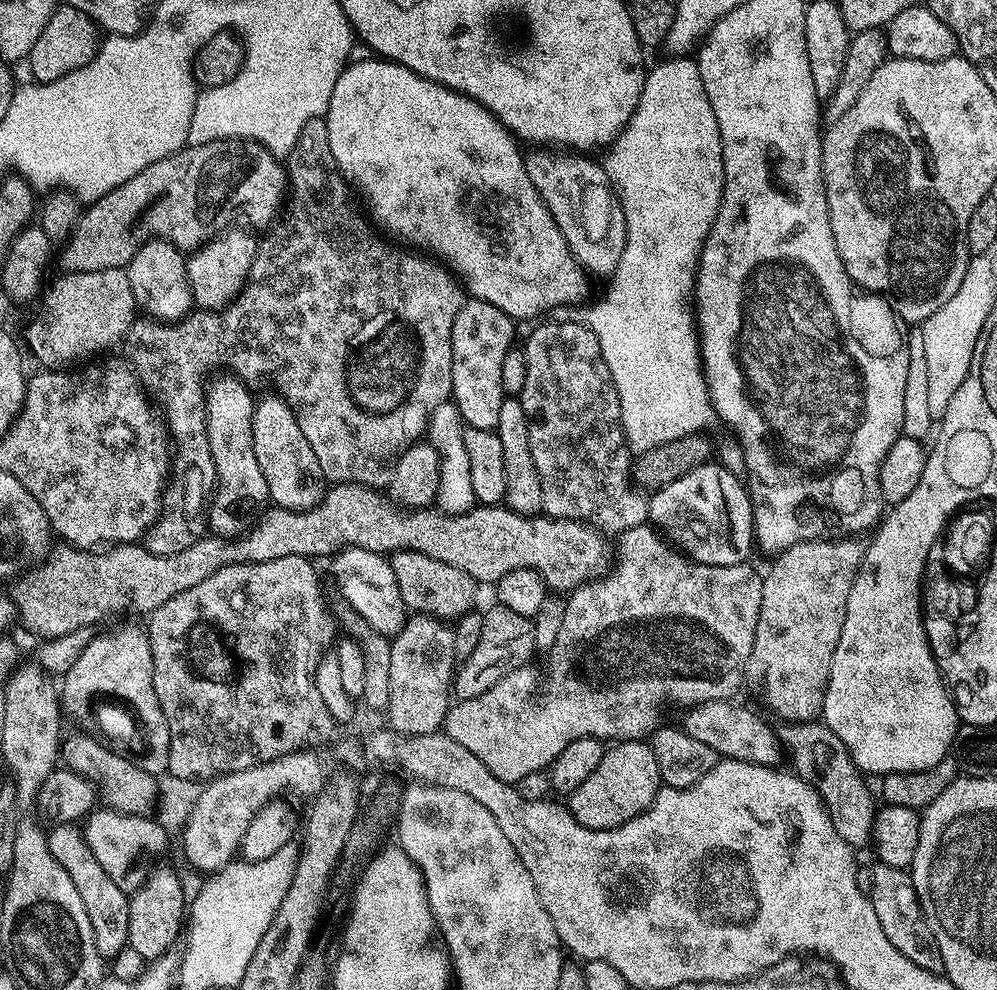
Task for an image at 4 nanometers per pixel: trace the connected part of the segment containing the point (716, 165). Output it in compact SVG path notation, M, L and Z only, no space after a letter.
M676 54L672 60L664 60L647 69L642 94L638 98L638 106L623 132L613 141L609 149L608 161L603 161L602 167L608 174L608 181L616 192L622 206L622 214L626 218L626 246L622 250L622 262L618 262L616 271L610 278L612 285L608 288L604 300L597 302L593 308L588 308L582 316L598 338L598 346L602 346L602 358L606 358L606 366L614 378L614 386L620 399L620 421L624 427L624 437L633 453L643 454L662 446L666 442L674 442L674 438L682 438L686 434L701 431L708 419L713 419L714 409L708 399L708 387L702 377L701 341L698 339L698 324L694 319L694 293L696 291L696 272L700 266L700 256L704 244L712 232L716 215L720 212L720 199L724 193L724 167L722 166L722 138L718 134L718 118L714 118L714 110L710 110L710 98L706 98L706 90L702 82L699 63L695 59L687 60L684 54Z

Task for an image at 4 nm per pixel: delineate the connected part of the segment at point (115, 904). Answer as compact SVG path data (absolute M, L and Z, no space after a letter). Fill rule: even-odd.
M58 824L48 832L50 854L58 858L58 866L70 874L78 895L86 906L86 914L90 914L90 926L94 930L94 946L98 946L101 958L111 958L128 947L128 898L129 893L114 886L106 870L98 866L98 858L90 854L90 846L86 846L84 833L76 824Z

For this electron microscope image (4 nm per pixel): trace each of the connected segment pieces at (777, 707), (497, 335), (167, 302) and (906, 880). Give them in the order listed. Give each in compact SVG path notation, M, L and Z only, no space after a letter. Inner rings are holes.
M860 538L798 542L779 553L768 572L763 573L762 610L746 676L749 681L756 683L765 702L785 721L814 720L823 713L834 650L838 646L838 638L842 638L842 622L846 622L846 601L850 599L850 586L854 586L865 547L865 541Z
M465 299L452 331L452 394L465 425L477 432L491 432L498 426L498 414L506 393L502 386L502 361L514 346L514 321L498 306L485 300Z
M150 239L134 254L128 263L130 290L134 290L137 309L149 317L165 322L181 320L193 311L194 305L188 285L188 262L185 253L169 240Z
M879 863L872 868L873 884L868 893L871 905L874 906L874 914L885 931L886 938L899 950L914 966L920 966L922 970L943 973L944 963L942 954L938 950L938 942L934 942L934 934L930 926L924 920L924 915L918 902L918 894L912 885L912 877L905 869L888 867Z

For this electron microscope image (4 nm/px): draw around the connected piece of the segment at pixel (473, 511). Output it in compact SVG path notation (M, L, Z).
M332 484L325 491L324 496L312 508L303 508L300 512L295 512L290 508L269 507L269 512L249 530L245 536L236 536L231 540L228 536L204 536L201 535L193 544L186 546L186 550L181 550L179 554L170 554L163 556L162 554L150 554L150 550L135 544L120 544L113 547L111 550L81 550L71 546L60 546L51 553L47 564L39 571L40 577L32 581L28 586L28 593L18 600L18 614L24 624L39 638L51 638L54 636L65 636L74 630L91 629L91 624L100 624L107 616L116 616L119 612L144 612L143 614L151 614L154 610L158 610L158 606L162 606L162 602L170 602L170 598L174 598L178 594L182 594L182 590L190 590L190 586L198 586L198 582L206 582L206 578L210 578L210 574L214 574L218 570L222 570L226 566L234 566L235 564L253 564L254 562L270 562L274 558L290 558L291 556L307 556L309 558L317 558L316 556L331 557L333 554L340 551L342 548L361 548L362 550L370 550L371 552L379 552L381 554L391 554L394 552L417 552L418 554L426 554L426 558L438 558L438 562L446 562L446 566L454 566L454 570L462 570L466 574L470 574L470 578L479 582L481 585L495 585L496 581L503 578L506 574L510 574L512 570L522 570L529 568L534 570L544 580L545 585L553 593L565 594L571 593L581 585L586 585L589 582L597 581L610 572L610 565L614 560L614 548L608 545L609 537L601 532L599 528L593 528L591 524L584 524L580 520L559 520L553 516L523 516L512 511L507 506L473 506L468 512L442 512L435 507L427 508L405 508L401 506L391 495L385 494L383 491L367 488L365 484Z

